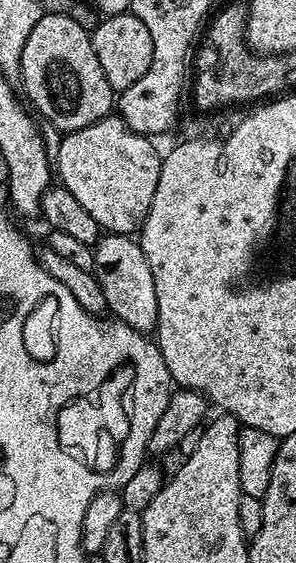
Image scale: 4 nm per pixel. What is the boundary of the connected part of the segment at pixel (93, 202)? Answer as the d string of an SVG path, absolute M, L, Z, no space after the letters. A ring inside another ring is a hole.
M108 115L89 127L62 134L58 180L97 219L100 230L134 234L142 230L153 191L157 191L161 153L155 150L155 144L152 138L134 133L118 115Z

